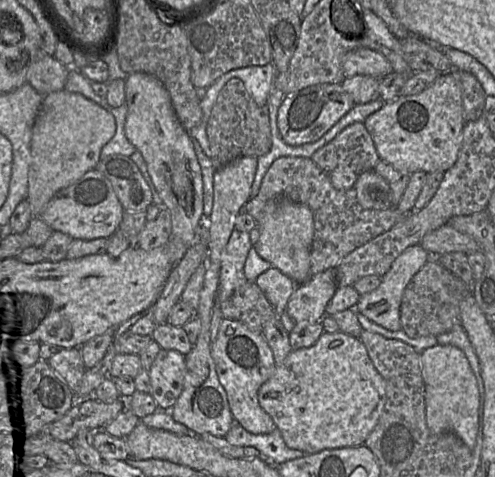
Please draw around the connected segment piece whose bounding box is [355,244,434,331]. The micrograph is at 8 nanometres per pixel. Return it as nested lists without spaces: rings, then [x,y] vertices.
[[[420,244],[406,248],[392,263],[390,269],[381,277],[380,285],[373,291],[361,295],[355,309],[376,324],[390,331],[401,330],[400,305],[403,292],[412,277],[422,266],[434,257],[424,250]]]

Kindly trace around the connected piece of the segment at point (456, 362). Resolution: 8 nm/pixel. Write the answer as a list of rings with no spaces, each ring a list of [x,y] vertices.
[[[437,344],[420,353],[420,371],[425,386],[426,424],[434,434],[452,432],[472,451],[478,432],[479,390],[465,354],[452,345]]]

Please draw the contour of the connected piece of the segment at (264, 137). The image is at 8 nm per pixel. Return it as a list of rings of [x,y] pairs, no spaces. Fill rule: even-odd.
[[[231,78],[219,92],[207,121],[206,133],[215,170],[243,156],[262,156],[272,146],[269,109],[258,106],[251,98],[243,81]]]

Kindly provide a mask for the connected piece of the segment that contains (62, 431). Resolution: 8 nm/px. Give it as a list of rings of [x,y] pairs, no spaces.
[[[92,397],[80,400],[62,418],[48,426],[48,433],[53,439],[71,442],[82,428],[102,429],[124,409],[124,399],[120,397],[112,403]]]

